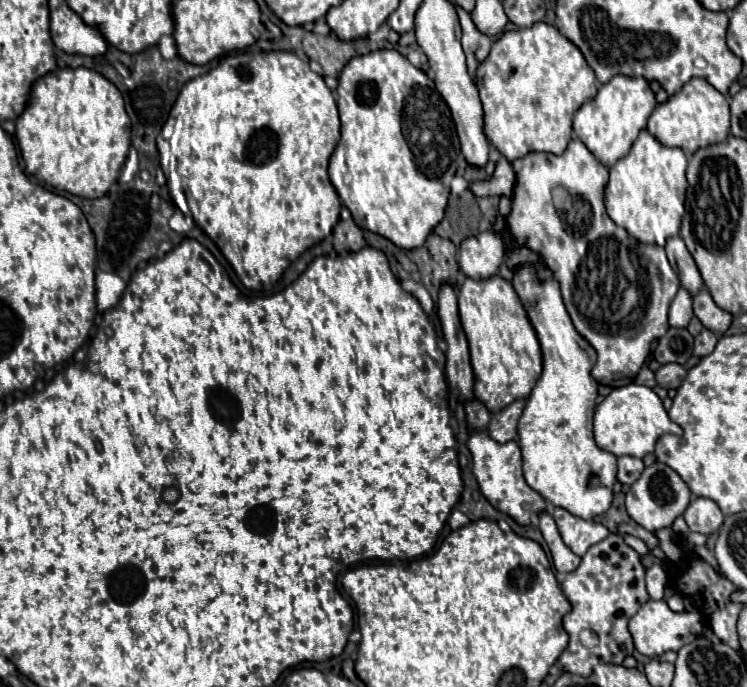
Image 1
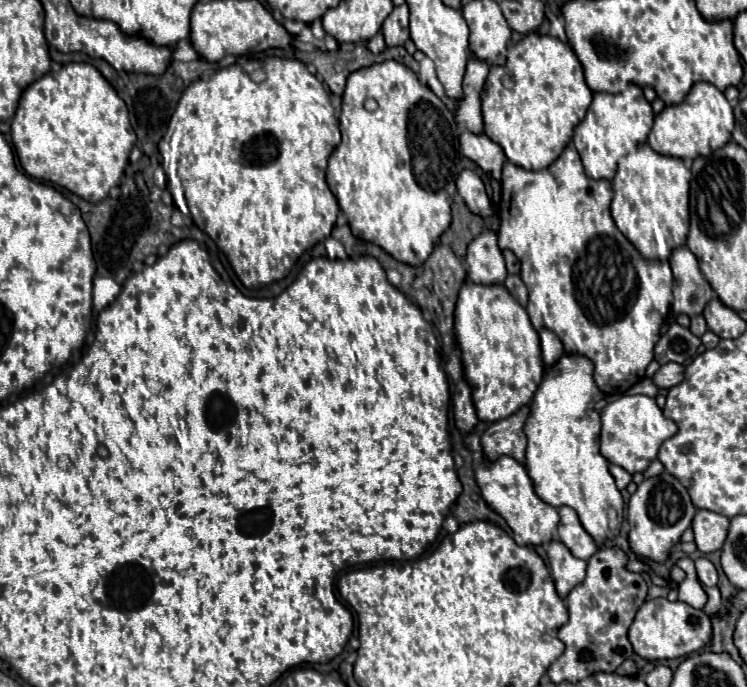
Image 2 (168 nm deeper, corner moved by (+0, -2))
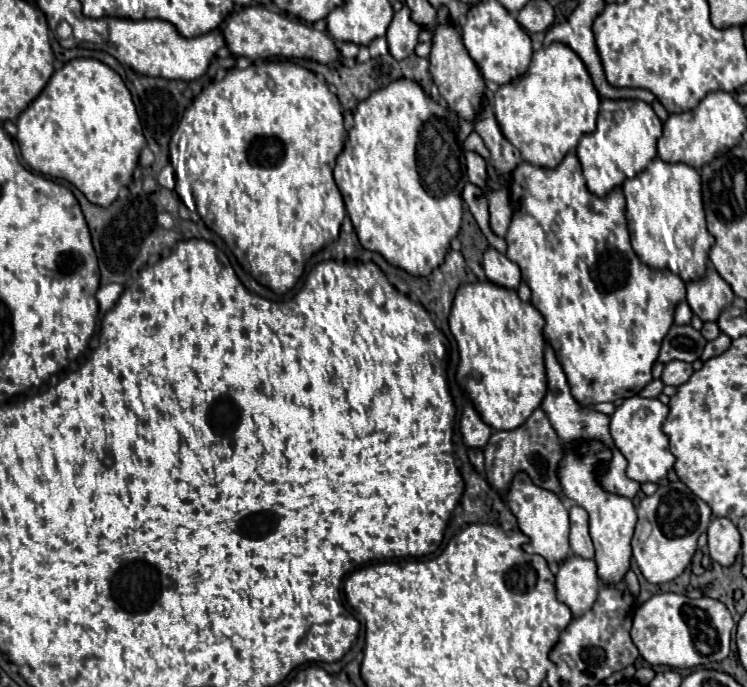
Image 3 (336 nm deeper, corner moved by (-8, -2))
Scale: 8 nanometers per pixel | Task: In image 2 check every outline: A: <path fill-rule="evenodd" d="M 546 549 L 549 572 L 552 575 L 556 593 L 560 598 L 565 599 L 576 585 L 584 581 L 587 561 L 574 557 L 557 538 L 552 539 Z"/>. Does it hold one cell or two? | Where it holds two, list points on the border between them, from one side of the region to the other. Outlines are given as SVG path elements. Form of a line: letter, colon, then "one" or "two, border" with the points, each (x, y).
A: one

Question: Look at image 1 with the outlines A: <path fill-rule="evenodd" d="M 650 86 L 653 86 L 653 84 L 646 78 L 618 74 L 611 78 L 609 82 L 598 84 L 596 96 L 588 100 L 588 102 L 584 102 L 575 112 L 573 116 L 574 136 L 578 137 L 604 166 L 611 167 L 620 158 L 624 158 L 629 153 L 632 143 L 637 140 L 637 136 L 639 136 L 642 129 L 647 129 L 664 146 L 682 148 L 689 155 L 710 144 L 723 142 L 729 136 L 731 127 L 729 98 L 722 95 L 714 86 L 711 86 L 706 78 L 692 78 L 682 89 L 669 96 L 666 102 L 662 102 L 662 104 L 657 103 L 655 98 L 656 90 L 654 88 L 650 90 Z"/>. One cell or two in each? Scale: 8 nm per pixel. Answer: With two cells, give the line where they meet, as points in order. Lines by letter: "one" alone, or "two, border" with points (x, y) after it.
A: two, border (657, 103), (646, 120), (647, 128)

